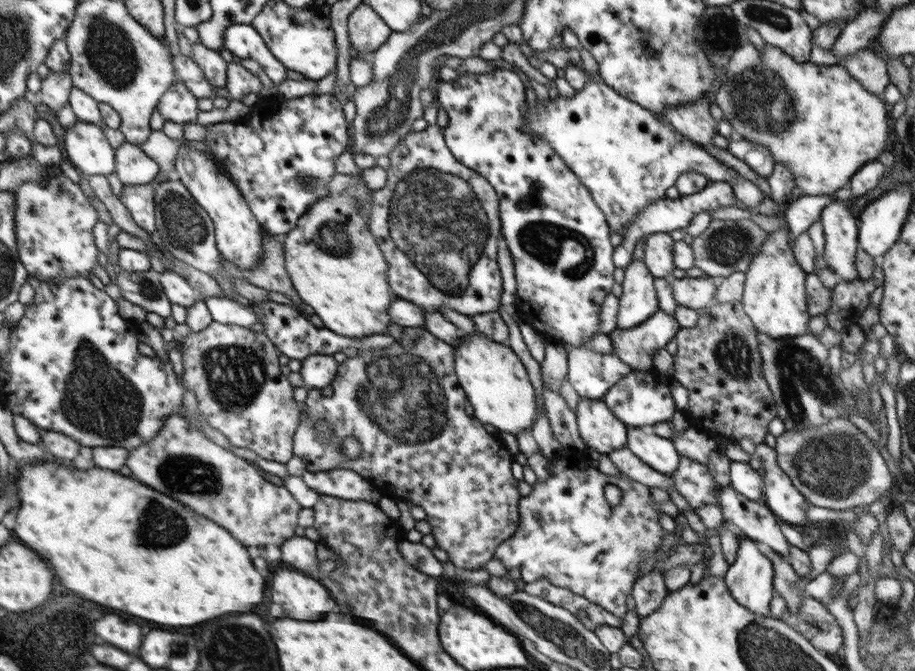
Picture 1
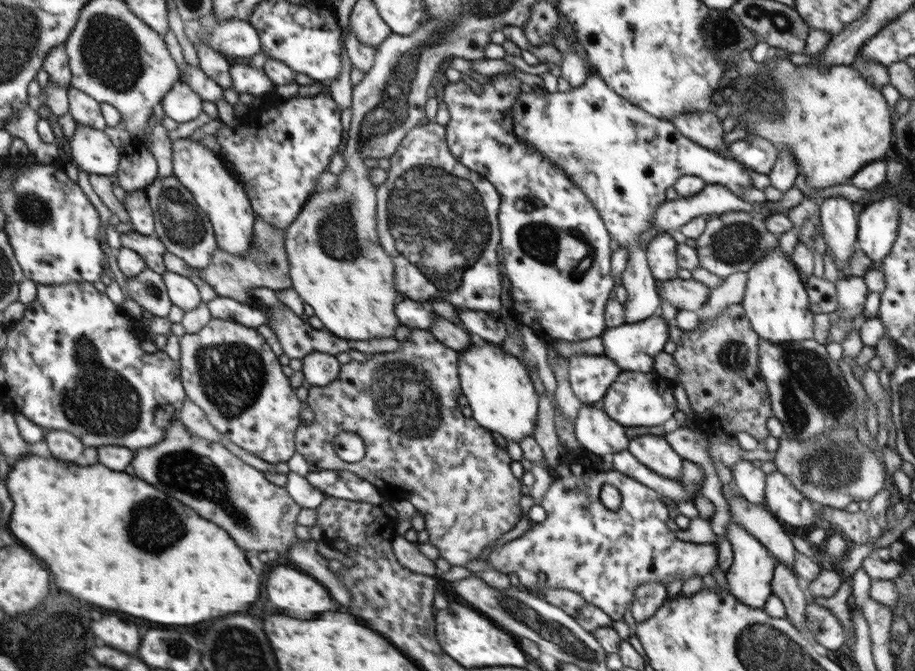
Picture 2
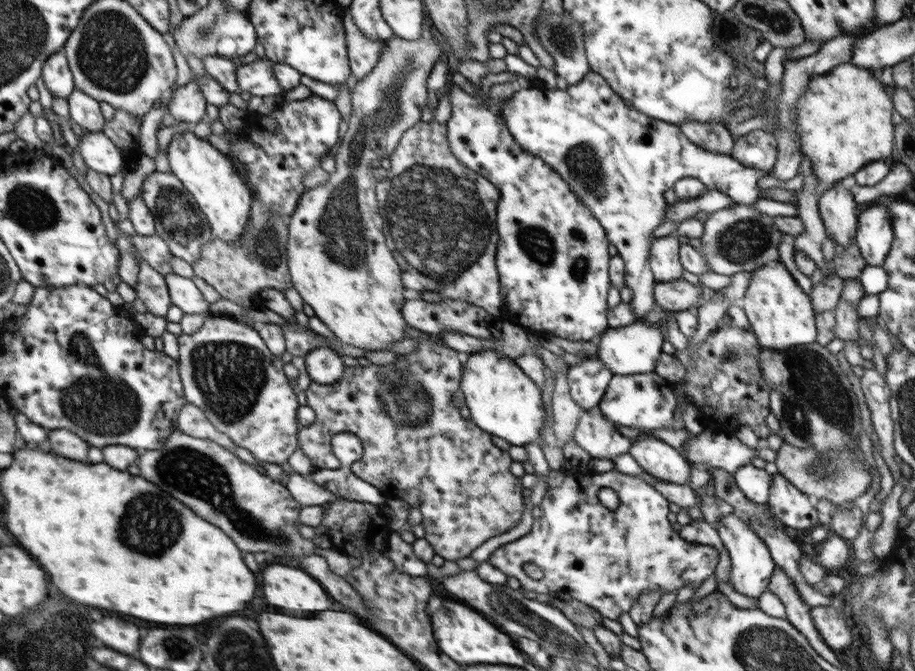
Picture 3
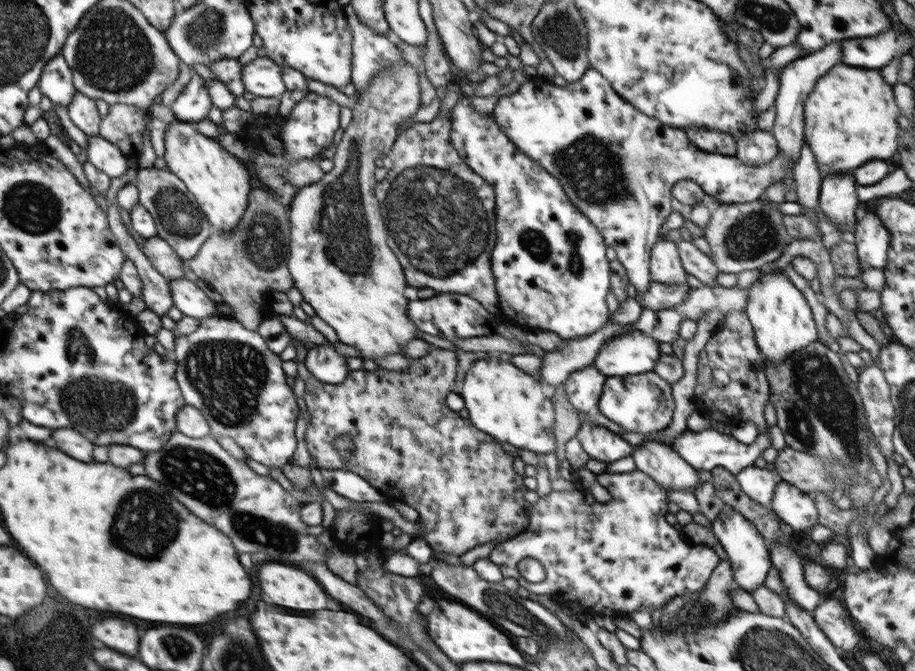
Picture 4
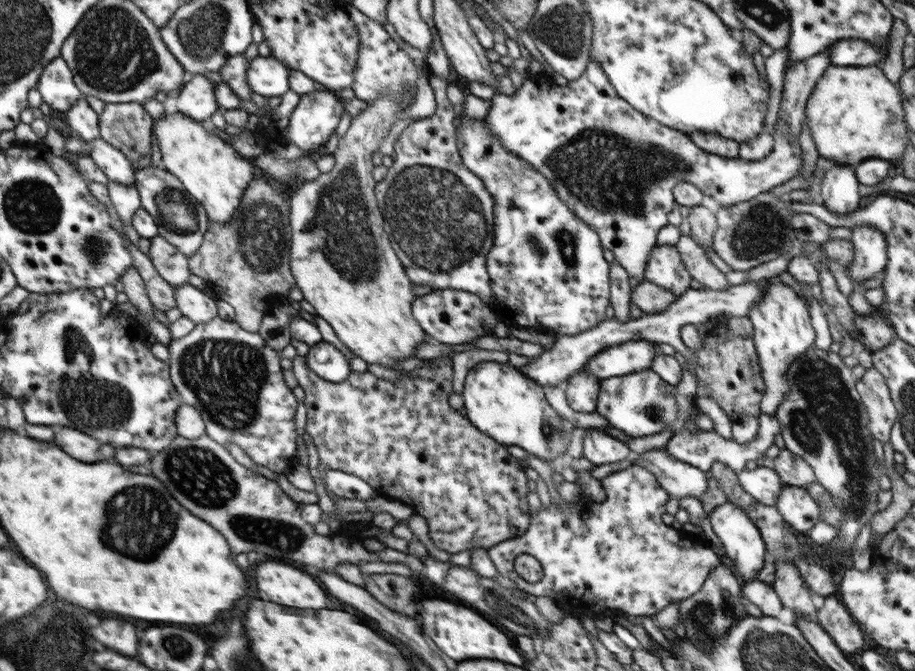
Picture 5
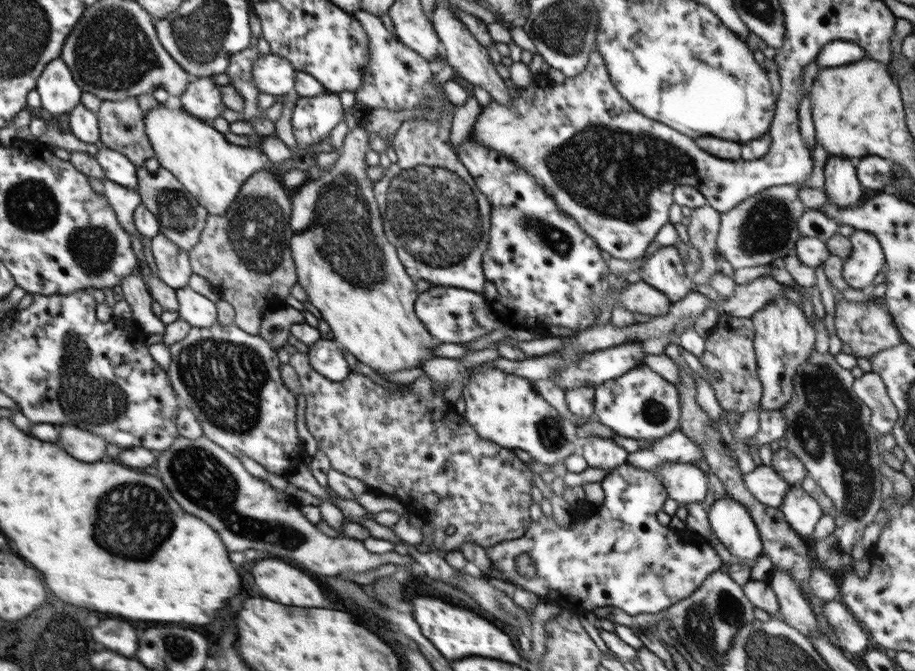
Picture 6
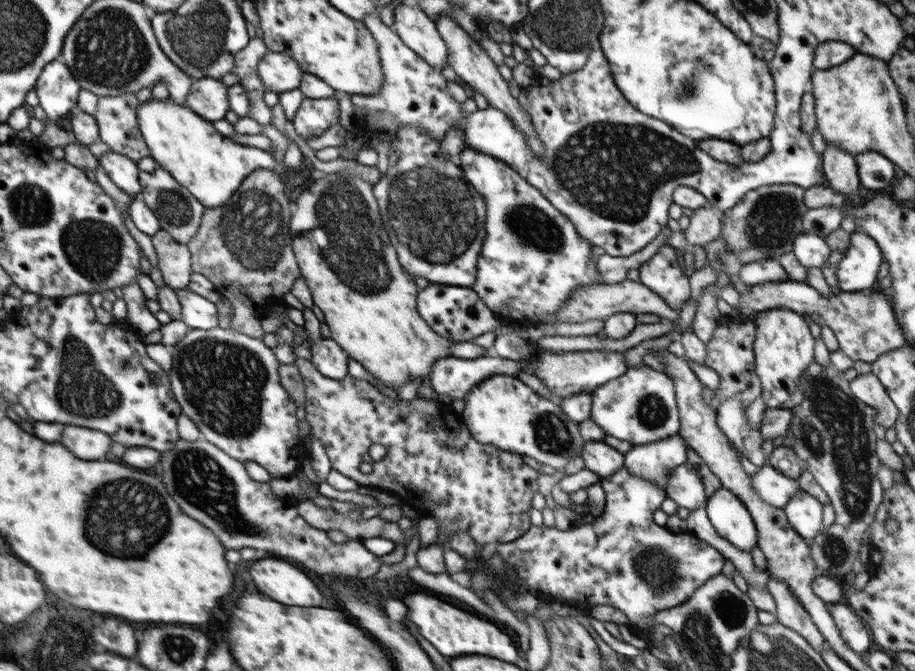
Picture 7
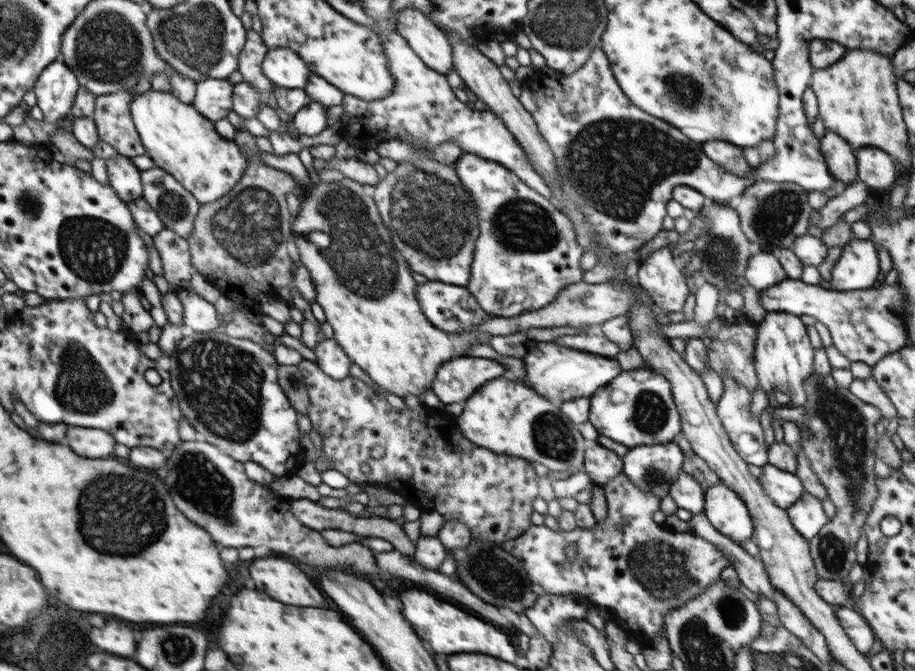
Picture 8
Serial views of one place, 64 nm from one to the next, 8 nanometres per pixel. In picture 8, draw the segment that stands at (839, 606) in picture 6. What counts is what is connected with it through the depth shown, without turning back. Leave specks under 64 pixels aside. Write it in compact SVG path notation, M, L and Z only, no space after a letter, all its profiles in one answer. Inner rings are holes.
M834 606L836 617L843 626L848 638L855 644L855 647L860 651L867 653L874 646L876 637L872 627L868 624L862 615L848 606Z

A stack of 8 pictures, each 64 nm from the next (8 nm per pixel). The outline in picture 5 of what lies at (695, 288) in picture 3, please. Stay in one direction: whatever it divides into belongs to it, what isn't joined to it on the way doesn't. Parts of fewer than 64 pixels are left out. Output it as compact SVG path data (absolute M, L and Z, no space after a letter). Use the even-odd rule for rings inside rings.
M644 280L631 290L630 303L634 303L640 310L654 314L666 310L677 299L671 290L666 290L653 282Z

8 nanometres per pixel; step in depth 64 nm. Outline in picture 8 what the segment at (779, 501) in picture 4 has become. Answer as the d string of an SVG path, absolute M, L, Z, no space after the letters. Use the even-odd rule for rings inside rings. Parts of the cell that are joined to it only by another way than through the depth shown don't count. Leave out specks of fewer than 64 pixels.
M806 492L799 496L787 509L787 515L790 517L790 522L795 526L795 529L807 540L814 538L821 532L822 527L829 522L829 518L823 509L822 501Z

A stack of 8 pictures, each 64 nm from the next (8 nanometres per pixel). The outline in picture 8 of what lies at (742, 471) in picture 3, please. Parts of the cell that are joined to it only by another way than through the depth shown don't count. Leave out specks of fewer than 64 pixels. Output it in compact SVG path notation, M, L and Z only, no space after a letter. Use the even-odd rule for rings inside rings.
M771 465L762 467L762 473L759 482L763 491L780 508L787 509L805 492L797 475L780 471Z

